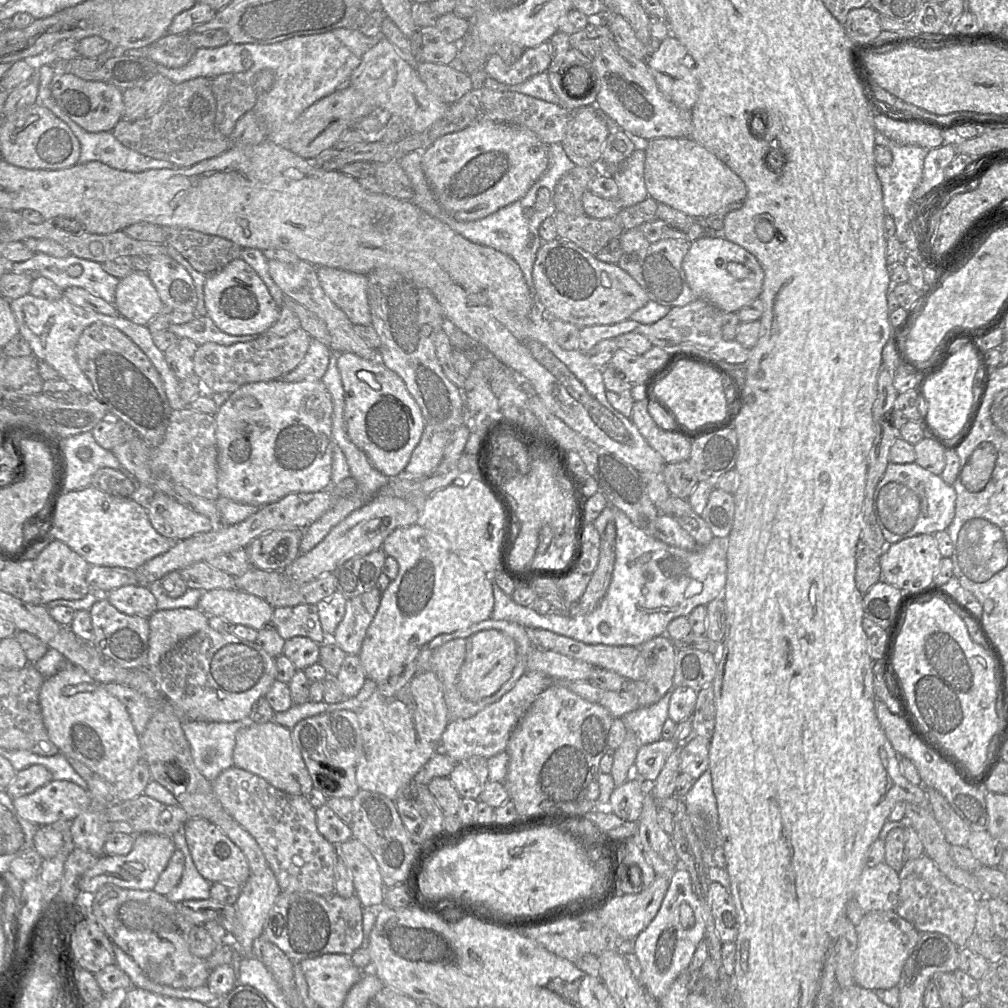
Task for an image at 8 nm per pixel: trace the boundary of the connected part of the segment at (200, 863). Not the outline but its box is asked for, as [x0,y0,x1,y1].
[184,818,251,886]

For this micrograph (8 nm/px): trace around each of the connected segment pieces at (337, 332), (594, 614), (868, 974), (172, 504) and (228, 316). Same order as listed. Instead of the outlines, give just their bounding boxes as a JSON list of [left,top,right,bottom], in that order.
[[267,259,378,360],[491,502,728,647],[854,911,919,990],[146,492,213,542],[204,257,281,336]]

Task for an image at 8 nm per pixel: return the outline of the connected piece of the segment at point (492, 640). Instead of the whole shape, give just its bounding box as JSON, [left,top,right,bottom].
[457,630,517,702]

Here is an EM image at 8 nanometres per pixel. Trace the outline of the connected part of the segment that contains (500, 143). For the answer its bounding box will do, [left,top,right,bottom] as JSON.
[421,121,548,222]

